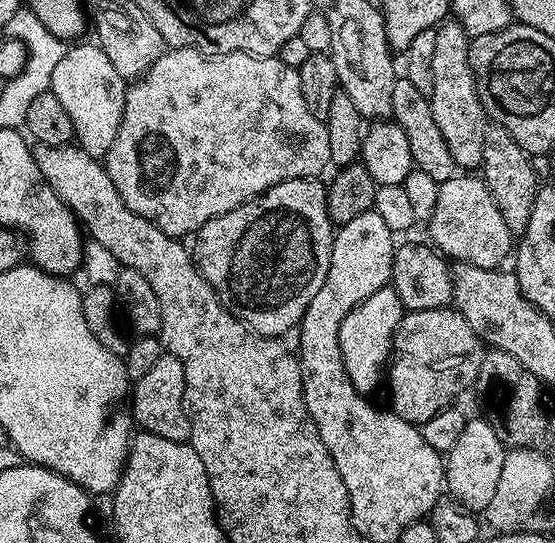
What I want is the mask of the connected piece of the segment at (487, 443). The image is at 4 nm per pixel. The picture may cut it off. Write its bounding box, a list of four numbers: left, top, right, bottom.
[445,419,508,514]

